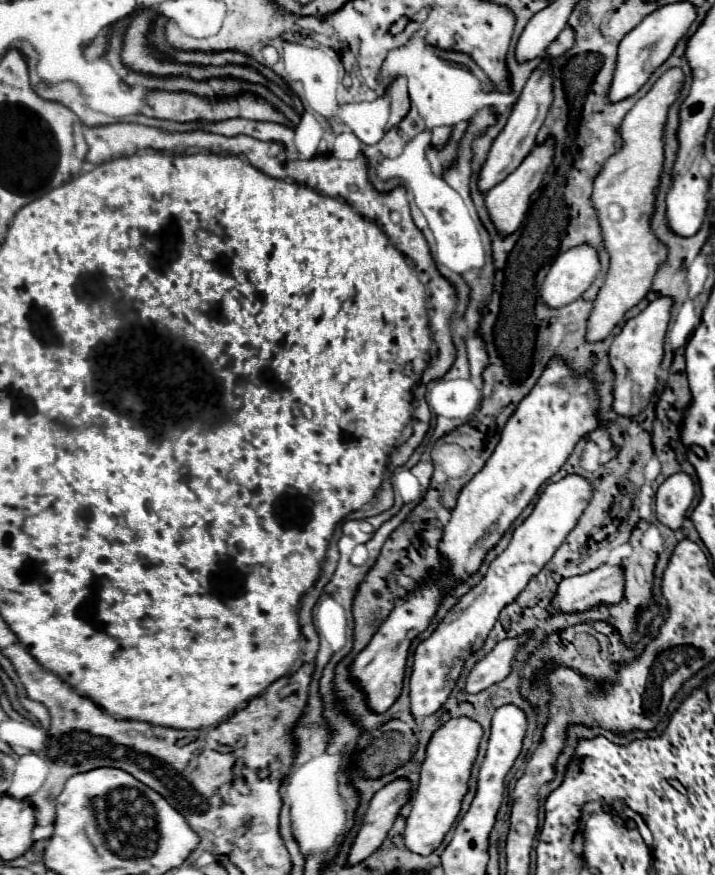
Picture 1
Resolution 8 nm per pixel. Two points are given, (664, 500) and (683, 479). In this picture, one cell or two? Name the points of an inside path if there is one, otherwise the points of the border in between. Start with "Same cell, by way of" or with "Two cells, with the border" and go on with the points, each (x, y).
Same cell, by way of (663, 496)

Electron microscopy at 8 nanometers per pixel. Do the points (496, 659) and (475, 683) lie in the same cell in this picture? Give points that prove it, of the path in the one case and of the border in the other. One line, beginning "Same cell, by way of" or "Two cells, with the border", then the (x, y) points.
Same cell, by way of (483, 684)

